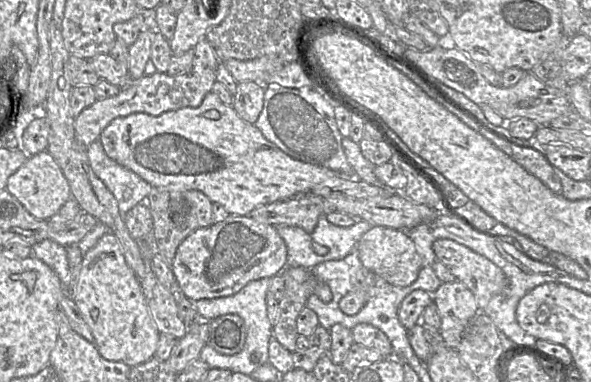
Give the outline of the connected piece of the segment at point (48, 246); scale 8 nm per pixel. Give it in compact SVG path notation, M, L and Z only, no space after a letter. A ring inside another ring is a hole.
M46 239L31 246L31 249L32 256L44 262L56 273L64 289L72 292L73 299L73 279L66 247Z

